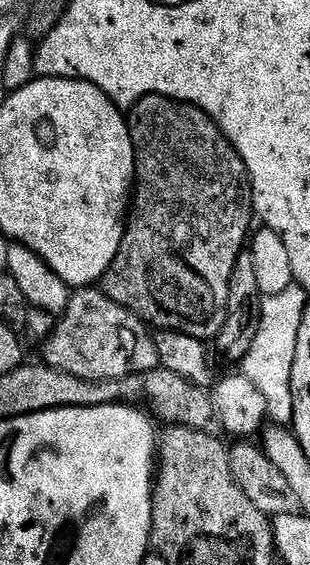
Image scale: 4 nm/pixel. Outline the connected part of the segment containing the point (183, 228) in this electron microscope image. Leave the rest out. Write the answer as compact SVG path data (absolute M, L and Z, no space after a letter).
M146 95L136 102L135 107L131 108L127 121L136 158L134 198L131 200L130 210L126 215L122 245L118 245L118 253L114 257L110 269L106 269L102 280L104 295L110 297L110 301L118 301L118 305L133 311L139 319L143 319L153 328L161 331L186 333L190 337L205 341L215 340L216 336L220 334L222 325L226 322L226 301L230 301L230 277L234 273L238 257L245 250L250 239L250 232L253 230L252 182L248 179L246 165L240 154L236 152L236 146L226 138L219 125L201 107L195 107L192 103L168 99L165 95Z

